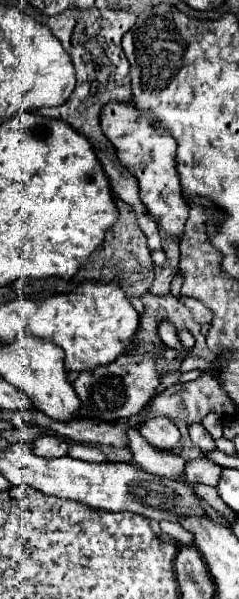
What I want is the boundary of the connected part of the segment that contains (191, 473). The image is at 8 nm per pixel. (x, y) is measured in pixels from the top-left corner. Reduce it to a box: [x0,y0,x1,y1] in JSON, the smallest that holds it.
[184,457,222,487]

